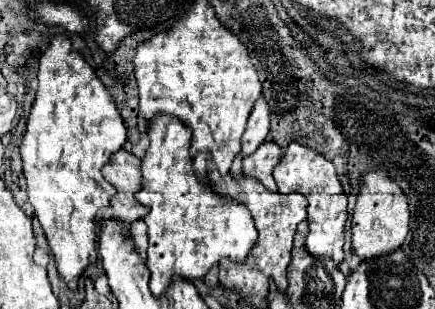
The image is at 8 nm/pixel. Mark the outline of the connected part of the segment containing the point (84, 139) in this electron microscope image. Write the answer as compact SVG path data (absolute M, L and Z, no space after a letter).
M55 36L51 40L39 60L37 78L37 98L19 146L27 196L41 222L59 276L71 290L77 290L79 276L97 260L95 218L115 196L115 188L101 176L101 168L125 144L127 128L113 98L81 54L73 50L69 38Z

